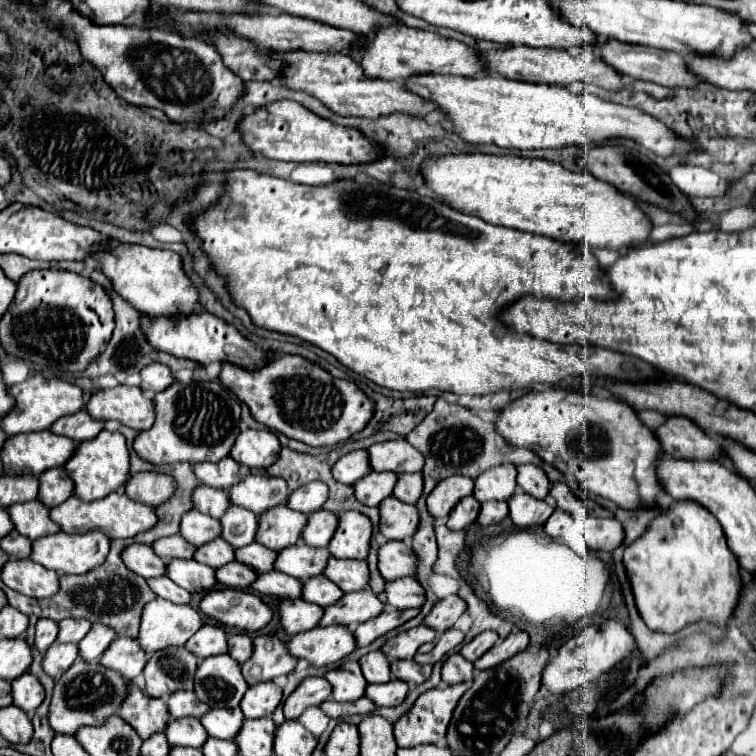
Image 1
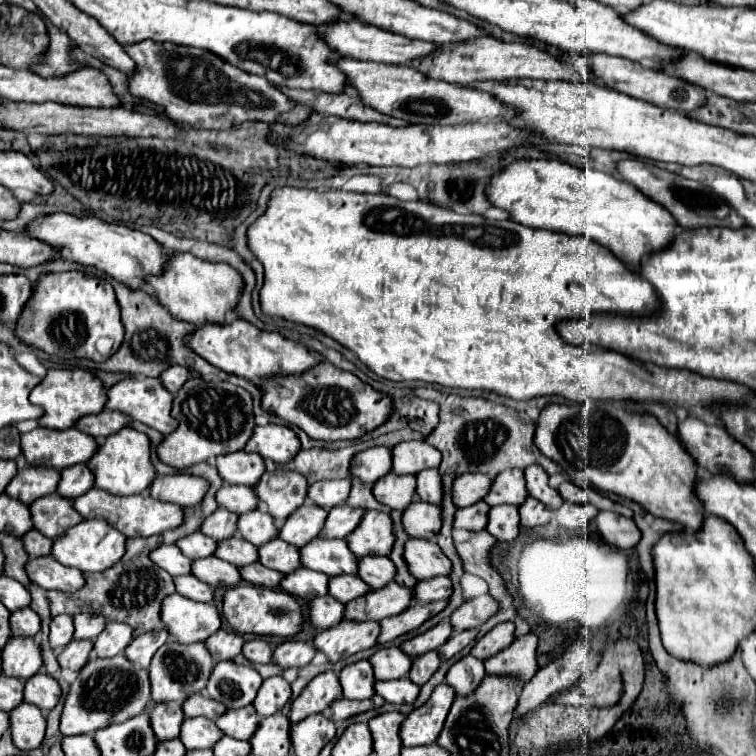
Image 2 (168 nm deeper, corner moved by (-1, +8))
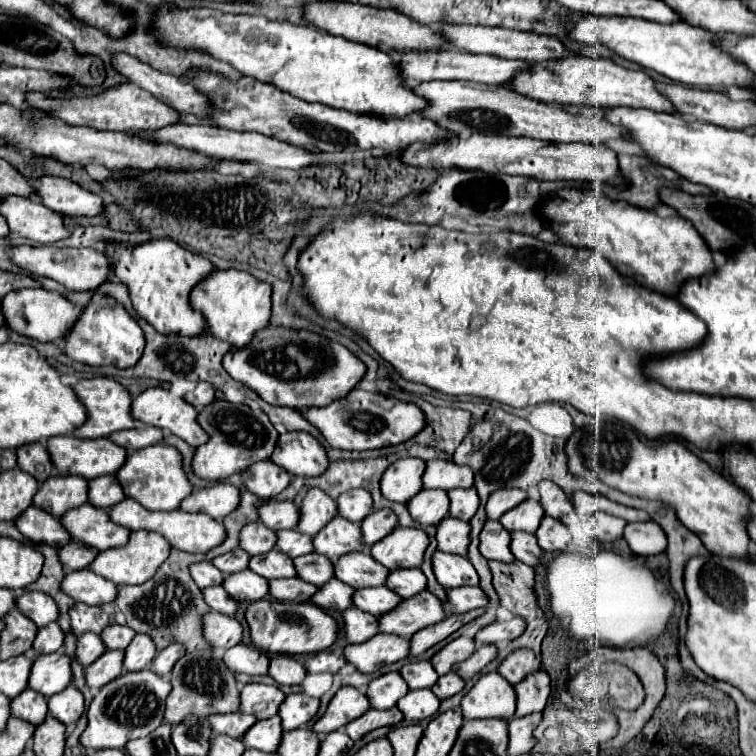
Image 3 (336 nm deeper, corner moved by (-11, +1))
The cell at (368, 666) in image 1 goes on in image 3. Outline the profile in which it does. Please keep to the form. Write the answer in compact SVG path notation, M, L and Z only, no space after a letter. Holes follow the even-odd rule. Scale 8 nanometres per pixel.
M413 661L401 667L401 677L407 681L409 689L431 689L439 675L429 661Z

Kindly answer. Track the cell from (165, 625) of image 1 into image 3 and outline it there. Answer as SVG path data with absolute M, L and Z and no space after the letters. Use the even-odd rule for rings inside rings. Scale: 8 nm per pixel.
M209 611L203 615L203 635L215 649L231 649L243 639L243 627L235 617Z

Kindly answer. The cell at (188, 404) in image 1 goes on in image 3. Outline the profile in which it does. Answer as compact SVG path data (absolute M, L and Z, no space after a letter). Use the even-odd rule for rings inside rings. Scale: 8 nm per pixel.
M223 399L203 407L199 411L199 423L211 435L211 439L197 447L193 457L193 471L197 477L209 481L223 481L233 473L241 473L251 465L251 459L253 463L269 459L279 439L279 433L263 411L253 411L247 405L233 405Z

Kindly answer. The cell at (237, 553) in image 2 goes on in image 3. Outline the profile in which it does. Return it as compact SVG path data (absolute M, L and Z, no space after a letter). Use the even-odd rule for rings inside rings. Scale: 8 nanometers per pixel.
M273 549L265 555L251 557L251 571L259 573L265 579L281 579L281 577L297 577L293 559L285 553Z

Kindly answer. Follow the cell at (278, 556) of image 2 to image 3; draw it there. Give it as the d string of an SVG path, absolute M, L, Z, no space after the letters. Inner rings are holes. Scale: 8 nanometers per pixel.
M309 553L303 557L295 557L297 573L303 581L313 585L325 585L331 577L335 577L333 561L329 557L323 557L319 553Z

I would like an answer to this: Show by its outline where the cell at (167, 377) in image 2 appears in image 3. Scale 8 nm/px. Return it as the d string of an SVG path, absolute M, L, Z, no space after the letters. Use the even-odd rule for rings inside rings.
M197 383L195 391L187 393L185 399L195 405L197 409L201 409L203 405L211 405L211 401L217 399L217 389L211 385L211 383Z

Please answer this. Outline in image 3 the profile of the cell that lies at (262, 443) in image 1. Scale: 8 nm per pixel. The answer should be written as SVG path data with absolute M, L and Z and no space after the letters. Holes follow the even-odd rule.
M291 431L279 437L271 461L291 475L317 477L327 471L329 457L325 447L305 431Z

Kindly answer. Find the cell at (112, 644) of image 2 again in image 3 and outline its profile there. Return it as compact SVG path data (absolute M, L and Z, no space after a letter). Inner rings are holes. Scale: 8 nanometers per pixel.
M135 635L131 645L125 649L125 669L127 671L141 671L151 665L155 659L155 643L147 635Z

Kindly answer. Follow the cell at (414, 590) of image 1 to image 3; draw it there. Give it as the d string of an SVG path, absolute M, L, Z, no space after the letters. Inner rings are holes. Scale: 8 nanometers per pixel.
M455 587L447 591L449 603L455 607L455 613L467 613L477 607L487 607L489 597L481 587Z

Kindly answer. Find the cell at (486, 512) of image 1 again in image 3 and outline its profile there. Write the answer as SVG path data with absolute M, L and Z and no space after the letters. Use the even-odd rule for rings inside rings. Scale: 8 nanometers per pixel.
M511 533L513 541L511 541L511 551L513 555L523 561L525 565L531 565L531 567L537 567L541 563L541 549L537 545L537 537L531 535L531 533Z

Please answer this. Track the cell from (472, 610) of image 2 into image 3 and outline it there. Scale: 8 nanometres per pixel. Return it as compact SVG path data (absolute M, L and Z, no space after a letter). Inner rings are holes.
M515 617L507 623L503 621L495 621L489 627L483 627L477 635L475 635L475 643L477 647L481 645L497 645L497 643L509 643L517 637L521 637L521 633L525 633L527 625L521 617Z

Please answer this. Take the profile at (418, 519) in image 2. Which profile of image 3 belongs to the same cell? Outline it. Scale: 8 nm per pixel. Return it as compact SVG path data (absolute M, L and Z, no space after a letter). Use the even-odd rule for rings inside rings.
M447 517L447 521L441 521L437 527L437 543L439 551L465 557L471 543L471 525L467 521Z

